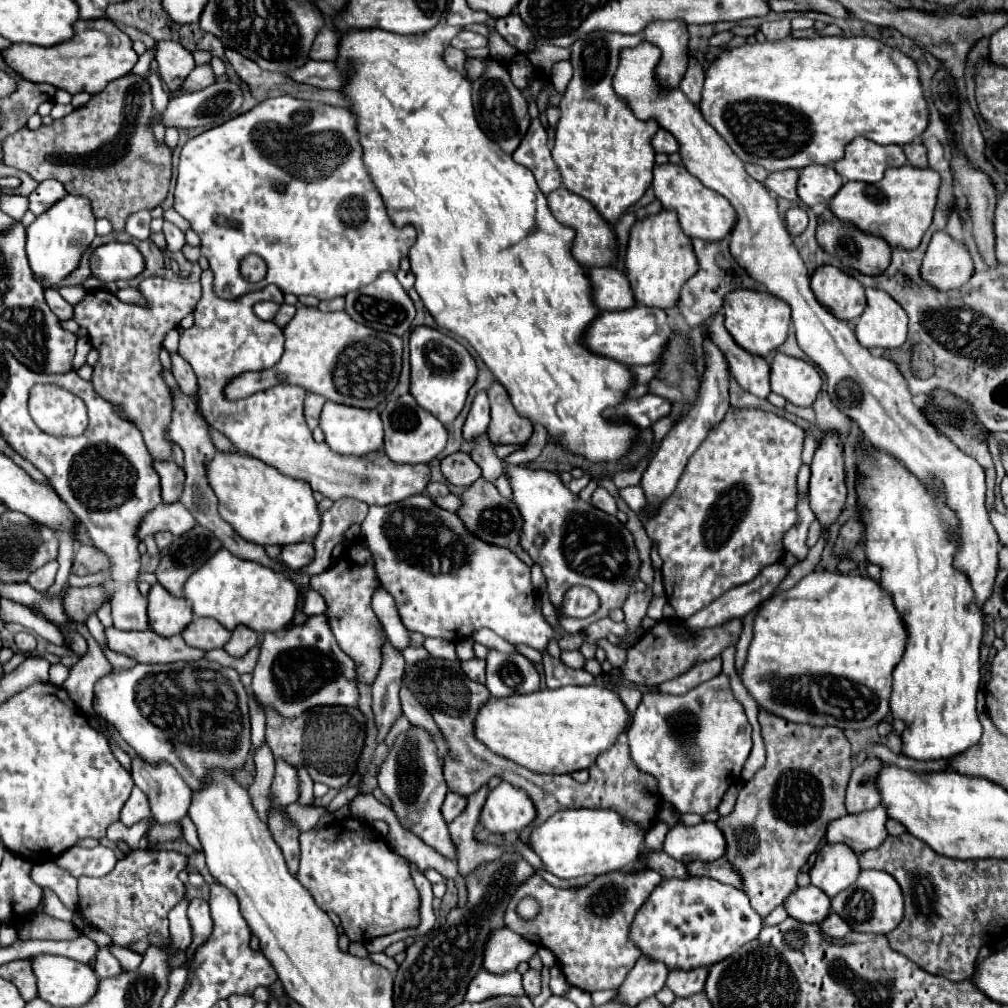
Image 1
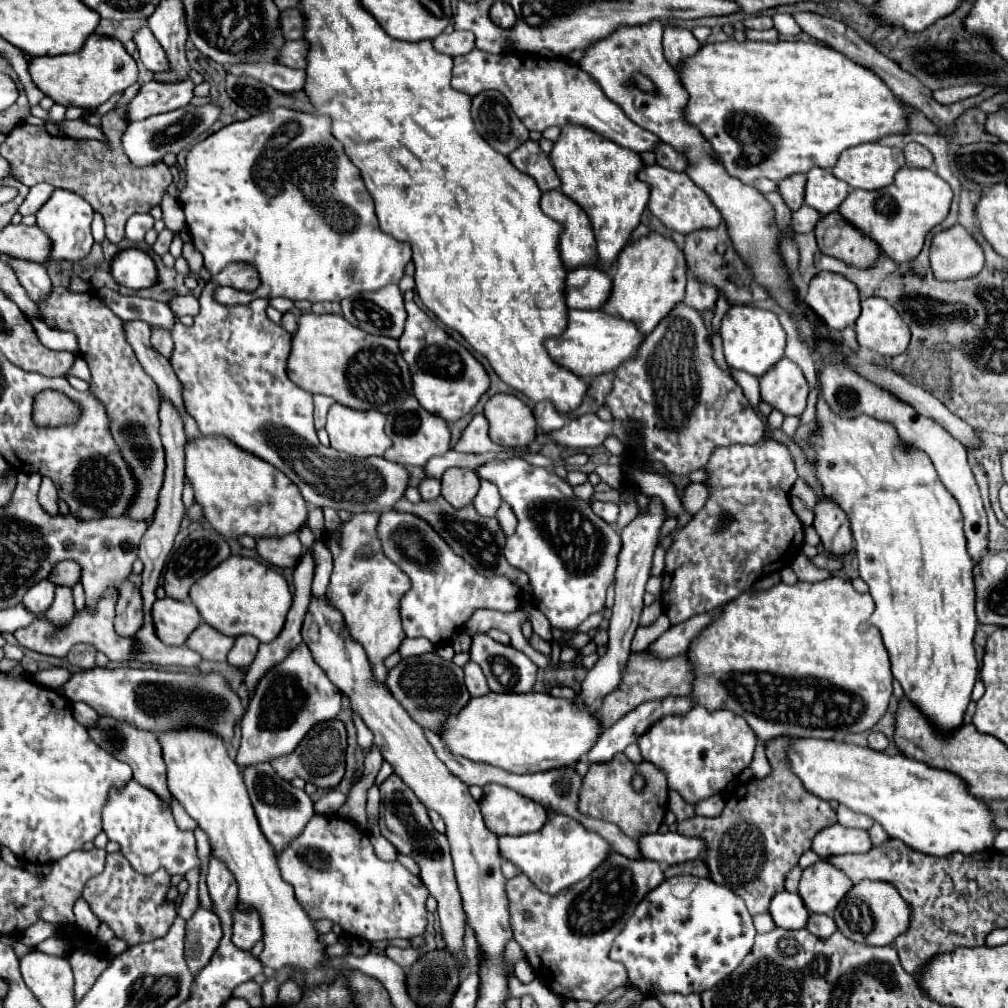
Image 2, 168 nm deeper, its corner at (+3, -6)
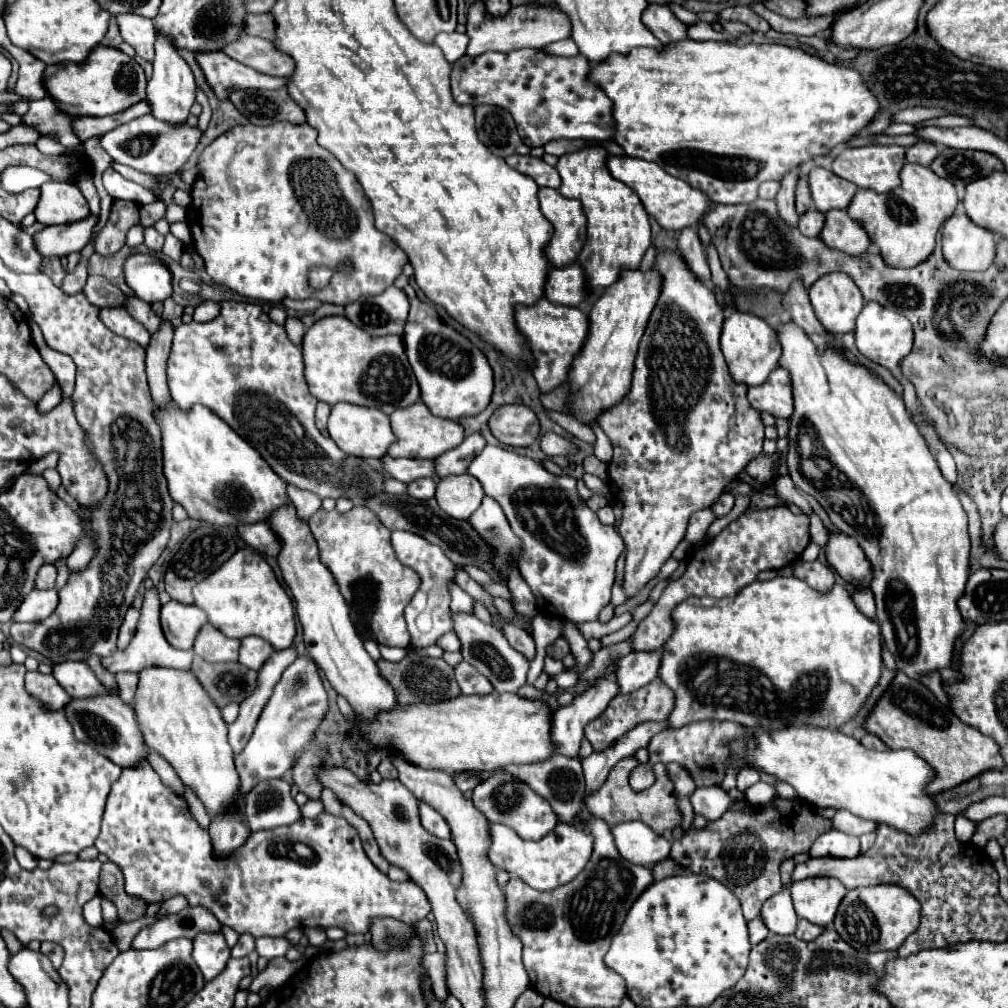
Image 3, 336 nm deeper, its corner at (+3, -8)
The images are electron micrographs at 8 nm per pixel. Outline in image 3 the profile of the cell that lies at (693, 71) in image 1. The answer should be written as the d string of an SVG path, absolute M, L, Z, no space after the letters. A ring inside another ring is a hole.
M648 3L644 15L642 15L642 23L664 43L674 43L674 41L682 41L688 39L686 37L686 25L682 21L678 21L674 17L674 13L660 3Z

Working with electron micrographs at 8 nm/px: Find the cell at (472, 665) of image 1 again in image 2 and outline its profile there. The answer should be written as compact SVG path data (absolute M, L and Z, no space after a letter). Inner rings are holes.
M468 661L464 665L464 681L466 681L466 687L468 687L472 697L480 697L480 695L490 691L486 685L486 677L484 677L482 669L474 661Z

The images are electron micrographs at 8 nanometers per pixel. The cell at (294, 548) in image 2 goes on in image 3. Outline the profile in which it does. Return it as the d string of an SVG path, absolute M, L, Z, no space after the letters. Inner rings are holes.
M252 523L252 527L238 527L238 535L246 545L254 547L264 555L276 557L280 553L280 541L266 523Z

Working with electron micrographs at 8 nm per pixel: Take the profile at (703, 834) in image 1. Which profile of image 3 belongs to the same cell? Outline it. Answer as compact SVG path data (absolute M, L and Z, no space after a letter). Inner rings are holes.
M626 821L616 823L616 827L610 829L616 849L624 859L630 863L652 867L670 855L670 841L666 841L662 835L656 835L648 825L638 821Z

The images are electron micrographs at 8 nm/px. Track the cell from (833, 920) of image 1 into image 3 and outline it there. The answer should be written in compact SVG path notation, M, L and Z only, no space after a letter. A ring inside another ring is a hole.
M800 919L800 921L798 921L798 929L796 929L796 933L794 933L794 935L796 935L798 939L812 941L812 939L816 939L822 931L824 931L822 927L816 927L816 925L812 925L812 923L808 923L808 921Z

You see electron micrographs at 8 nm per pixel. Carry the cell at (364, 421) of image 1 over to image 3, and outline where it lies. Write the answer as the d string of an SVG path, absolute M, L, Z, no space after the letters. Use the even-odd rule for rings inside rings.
M338 403L332 407L332 413L328 417L328 433L344 453L354 457L382 457L396 441L388 415L376 411L376 407L360 407L352 403Z

